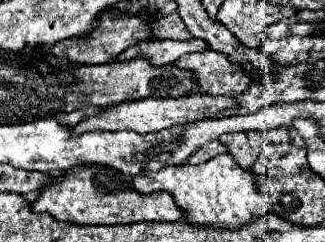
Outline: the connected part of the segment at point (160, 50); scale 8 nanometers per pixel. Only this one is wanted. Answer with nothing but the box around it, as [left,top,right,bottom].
[114,40,208,66]

